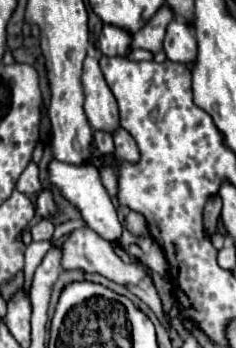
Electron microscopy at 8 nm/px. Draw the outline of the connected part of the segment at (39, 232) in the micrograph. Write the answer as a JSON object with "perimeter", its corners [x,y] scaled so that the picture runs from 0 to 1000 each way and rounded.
{"perimeter":[[[169,635],[169,641],[153,641],[136,658],[127,658],[127,670],[136,670],[136,693],[212,693],[220,687],[220,670],[229,670],[229,647],[220,647],[220,635]]]}

